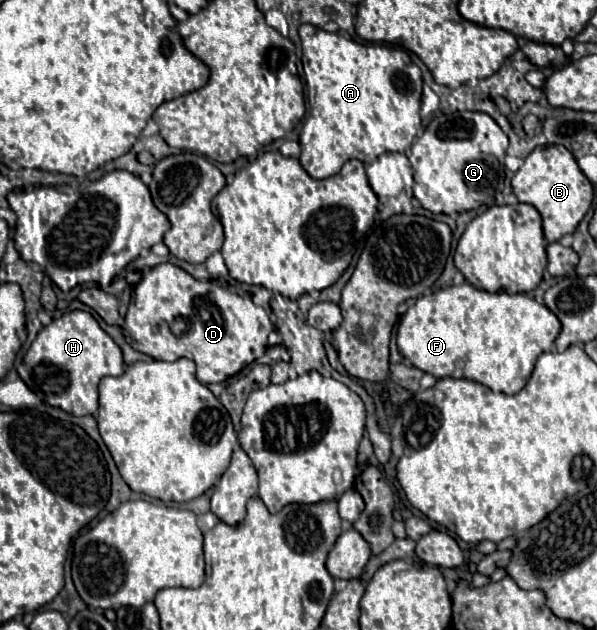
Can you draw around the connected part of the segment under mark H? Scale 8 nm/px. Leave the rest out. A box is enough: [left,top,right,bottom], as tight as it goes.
[18,311,124,415]

